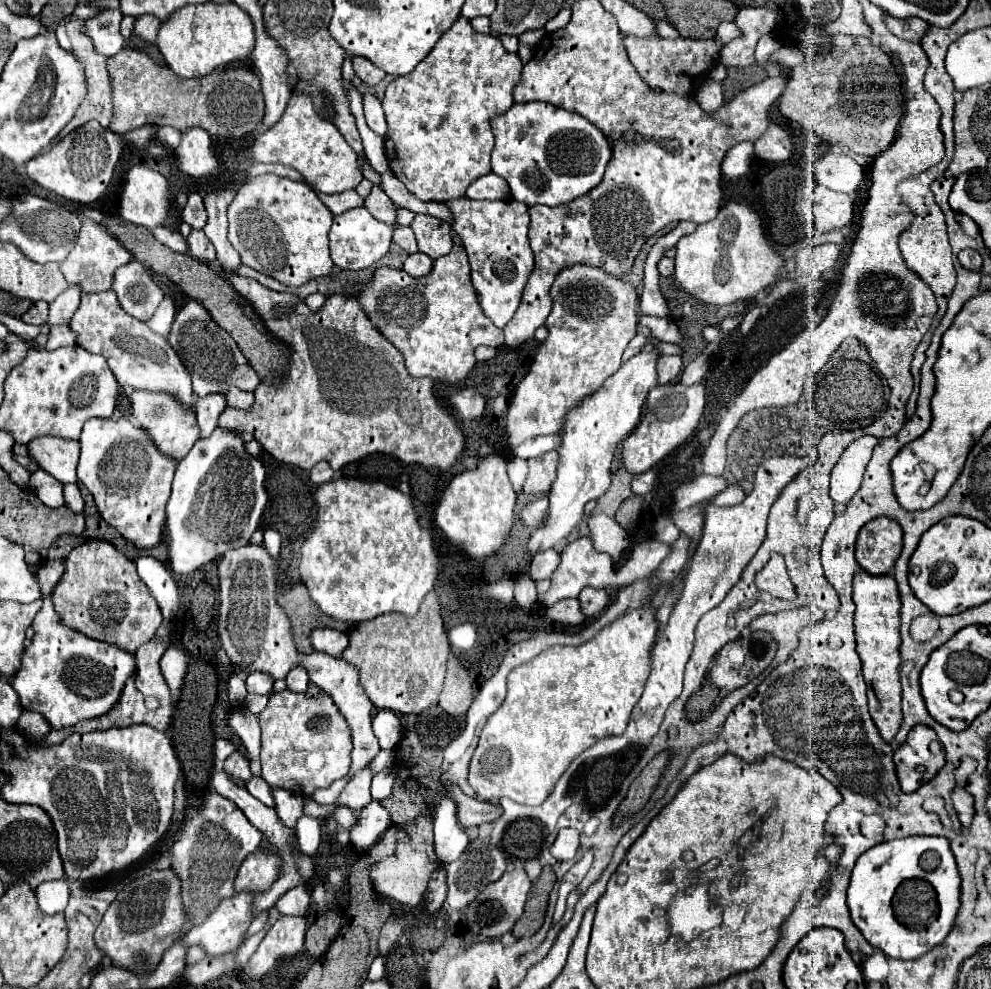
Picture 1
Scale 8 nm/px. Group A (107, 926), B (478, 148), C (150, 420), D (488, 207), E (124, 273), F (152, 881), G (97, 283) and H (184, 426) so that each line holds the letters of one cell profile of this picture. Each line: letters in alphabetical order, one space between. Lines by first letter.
A F
B
C H
D
E
G

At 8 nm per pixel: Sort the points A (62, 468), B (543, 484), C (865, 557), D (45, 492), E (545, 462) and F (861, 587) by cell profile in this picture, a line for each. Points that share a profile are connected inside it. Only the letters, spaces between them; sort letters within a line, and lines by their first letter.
A
B E
C
D
F

